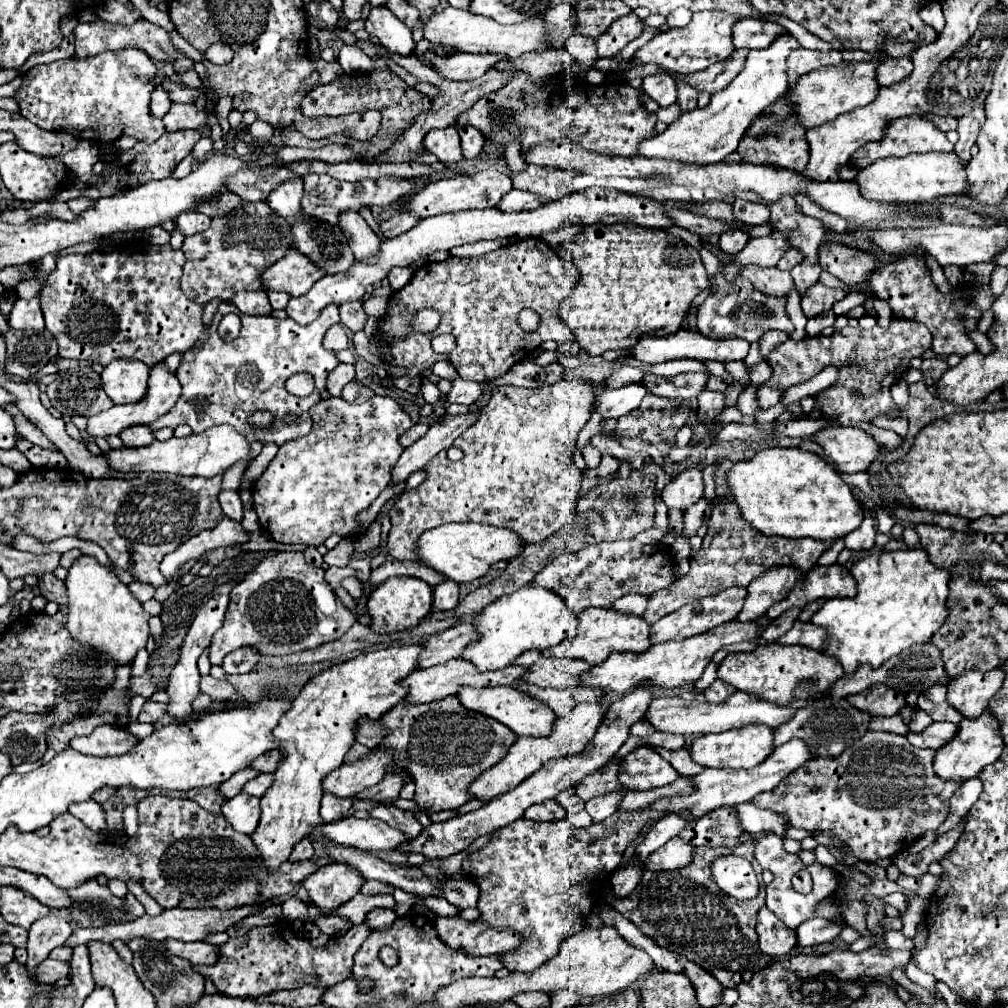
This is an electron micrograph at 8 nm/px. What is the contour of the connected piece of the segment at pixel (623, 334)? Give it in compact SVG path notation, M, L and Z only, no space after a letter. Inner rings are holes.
M597 223L586 226L574 240L563 246L572 255L580 280L574 292L562 302L560 316L570 326L580 348L590 356L600 356L608 350L632 348L642 334L664 336L678 331L692 300L708 286L706 268L698 250L664 230L638 228L636 224L606 226Z

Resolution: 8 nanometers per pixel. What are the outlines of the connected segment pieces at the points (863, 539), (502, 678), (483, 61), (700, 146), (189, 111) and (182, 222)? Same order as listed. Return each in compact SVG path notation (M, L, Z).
M864 504L862 506L862 512L864 512L864 522L860 524L860 528L856 528L854 532L850 532L844 542L846 542L846 548L850 550L870 550L874 546L874 536L876 536L876 520L872 516L872 510Z
M458 658L458 660L448 660L446 664L438 664L438 666L432 666L432 668L424 668L424 670L412 672L402 684L406 684L410 688L408 700L430 702L430 700L438 700L442 696L456 694L460 686L478 686L478 688L484 688L484 686L502 686L502 684L510 686L512 682L520 680L526 672L528 672L528 668L522 668L522 666L516 666L516 664L514 666L506 666L502 670L494 670L494 672L478 672L478 668L470 660Z
M456 52L454 56L448 56L448 58L436 58L436 72L444 80L468 82L468 80L480 78L500 58L502 56L496 56L496 54Z
M780 36L770 48L750 52L744 70L734 82L730 82L726 90L714 94L706 108L694 108L672 122L662 134L642 140L638 144L638 156L680 160L684 164L696 166L724 160L738 148L738 142L750 126L750 120L786 92L786 56L794 48L798 48L798 42L792 36Z
M174 102L168 110L168 114L164 116L164 126L168 132L202 128L204 136L210 136L210 130L206 126L206 114L204 114L204 110L198 110L194 104Z
M186 212L186 216L178 216L176 220L178 232L182 232L184 236L192 236L196 232L202 232L210 226L210 218L204 216L202 212Z

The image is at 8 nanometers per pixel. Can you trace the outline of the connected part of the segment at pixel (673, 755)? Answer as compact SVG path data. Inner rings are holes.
M656 748L658 752L660 752L660 756L664 758L664 760L668 760L672 766L674 766L674 770L678 770L678 774L682 774L682 776L696 776L696 774L700 774L702 772L702 768L698 766L698 762L694 762L692 760L692 756L690 756L690 752L688 752L688 748L682 748L682 750L664 750L664 748Z

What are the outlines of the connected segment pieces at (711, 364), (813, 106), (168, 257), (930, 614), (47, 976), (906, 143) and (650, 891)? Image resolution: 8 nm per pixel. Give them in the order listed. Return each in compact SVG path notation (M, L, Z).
M704 360L703 364L711 375L720 376L727 385L732 384L733 378L726 372L722 362L715 360Z
M880 54L872 60L862 60L862 62L842 60L836 66L824 66L802 76L796 84L796 98L794 98L800 124L804 128L814 128L814 126L832 122L836 116L852 112L854 108L870 104L878 96L878 90L880 90L880 84L876 80L876 70L886 58L888 54Z
M145 241L135 244L132 250L124 247L114 252L60 256L56 270L44 280L40 290L46 328L50 328L58 342L58 356L98 362L102 366L114 358L126 358L140 360L148 368L154 368L174 352L184 354L202 346L208 338L208 324L202 320L204 306L188 300L180 290L184 264L186 258L182 250L174 250L170 244L154 245Z
M924 548L868 554L850 566L850 574L856 576L856 596L826 600L822 610L810 620L828 630L824 652L838 658L846 674L860 664L878 668L912 644L930 642L950 612L950 572L930 564Z
M46 958L42 964L34 968L34 978L40 980L42 984L54 984L58 978L64 978L64 976L70 976L70 966L66 962Z
M906 116L906 118L898 118L898 120L892 120L890 124L886 124L884 138L880 142L868 142L862 148L858 148L850 156L850 166L864 168L866 164L872 164L878 158L906 156L906 154L912 154L912 152L952 152L952 150L954 150L954 146L948 142L946 134L938 132L938 128L934 128L934 124L930 124L926 118Z
M696 848L694 860L674 872L644 872L638 888L626 898L606 896L632 924L636 924L660 948L678 952L706 968L722 986L736 986L768 964L768 956L758 948L756 918L764 904L764 892L752 900L726 896L710 876L710 848Z

